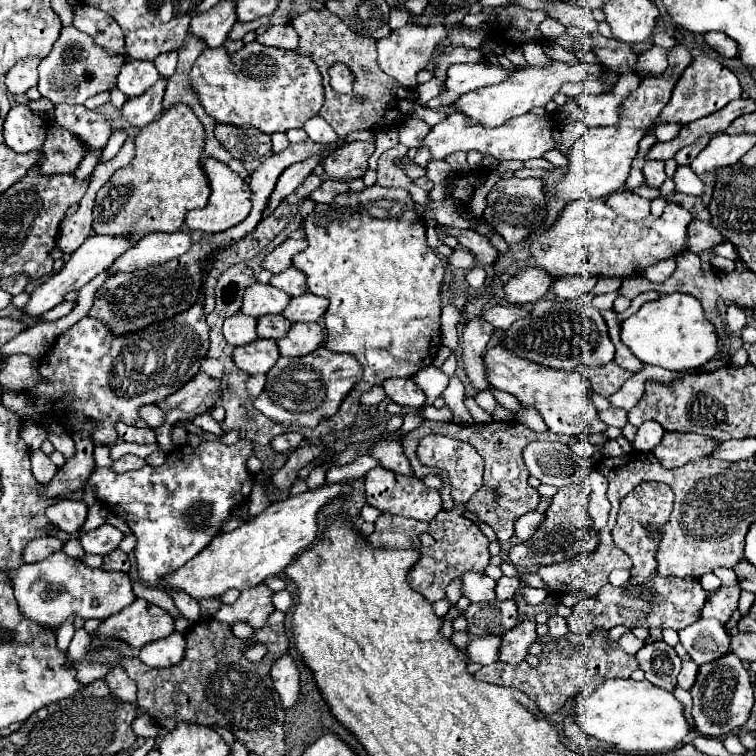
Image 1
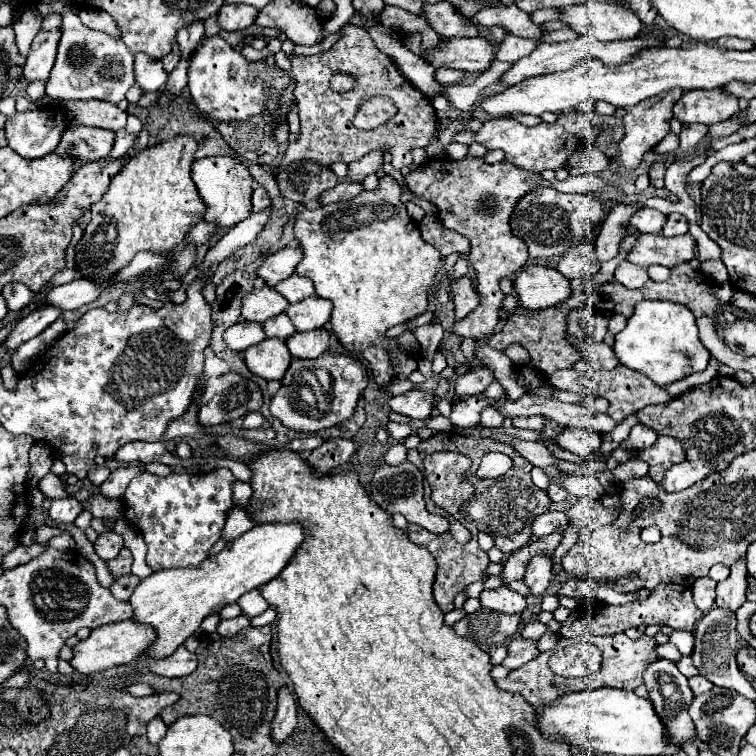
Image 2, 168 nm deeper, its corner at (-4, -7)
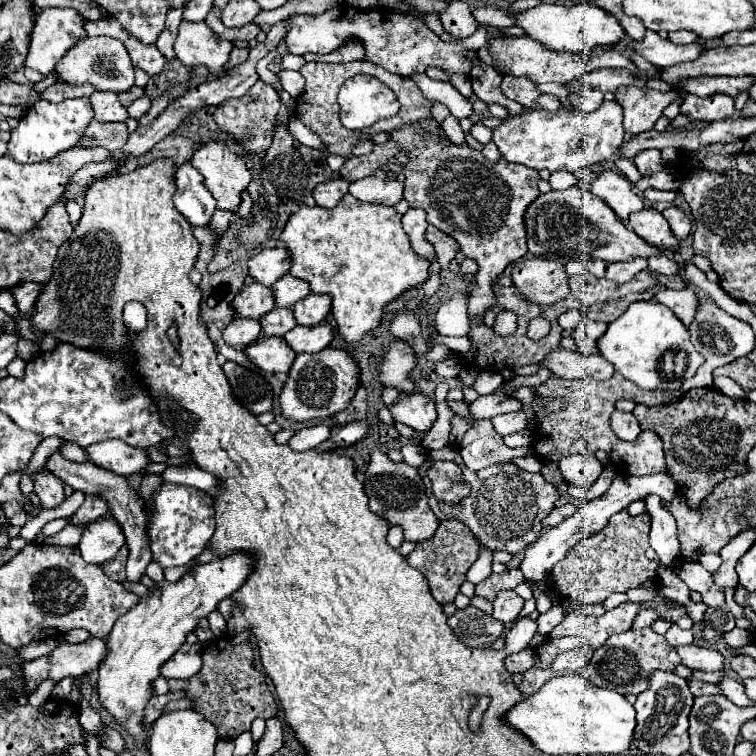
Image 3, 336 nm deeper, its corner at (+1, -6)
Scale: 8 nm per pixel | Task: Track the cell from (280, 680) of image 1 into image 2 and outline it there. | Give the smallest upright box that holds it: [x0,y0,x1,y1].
[272,686,296,744]

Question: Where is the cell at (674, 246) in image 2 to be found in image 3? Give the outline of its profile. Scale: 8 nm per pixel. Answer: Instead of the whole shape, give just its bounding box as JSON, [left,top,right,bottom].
[525,183,663,263]

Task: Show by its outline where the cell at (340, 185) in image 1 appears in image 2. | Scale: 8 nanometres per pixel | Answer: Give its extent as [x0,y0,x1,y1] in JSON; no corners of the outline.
[320,182,364,204]

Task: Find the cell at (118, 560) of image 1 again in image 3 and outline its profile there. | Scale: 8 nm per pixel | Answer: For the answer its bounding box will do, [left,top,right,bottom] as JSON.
[101,545,129,581]

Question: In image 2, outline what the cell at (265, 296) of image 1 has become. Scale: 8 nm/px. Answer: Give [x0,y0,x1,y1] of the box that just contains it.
[242,286,288,322]

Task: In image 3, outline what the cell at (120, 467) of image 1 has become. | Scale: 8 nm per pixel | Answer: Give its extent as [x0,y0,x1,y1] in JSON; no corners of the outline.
[71,495,107,523]

